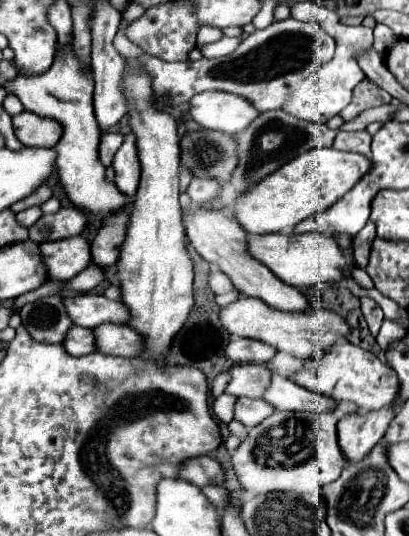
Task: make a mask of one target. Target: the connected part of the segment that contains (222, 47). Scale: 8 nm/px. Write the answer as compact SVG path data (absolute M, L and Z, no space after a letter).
M224 36L224 38L218 40L218 42L200 46L200 52L202 52L204 58L220 58L220 56L226 56L226 54L230 54L232 50L236 50L236 46L238 46L240 42L242 42L240 38L228 38L228 36Z

